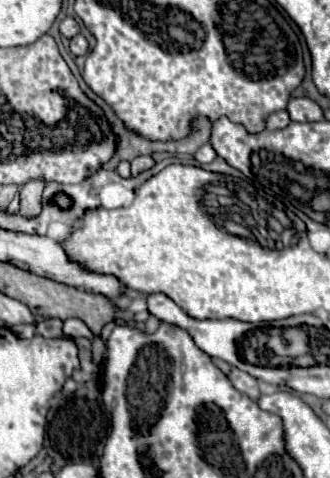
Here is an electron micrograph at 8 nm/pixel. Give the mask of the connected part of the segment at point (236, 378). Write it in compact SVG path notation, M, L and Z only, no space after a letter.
M231 367L231 375L229 375L229 379L231 379L231 383L233 383L233 387L235 387L237 391L245 393L245 395L251 397L253 401L257 401L257 399L261 397L259 387L257 387L257 379L251 377L249 373L243 373L243 371Z

